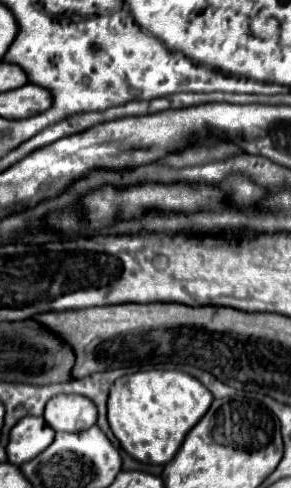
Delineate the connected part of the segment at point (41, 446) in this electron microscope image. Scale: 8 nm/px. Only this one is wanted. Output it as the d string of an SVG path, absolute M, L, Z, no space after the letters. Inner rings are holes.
M28 416L10 430L10 442L6 446L8 462L14 466L22 466L24 462L44 452L52 444L52 440L54 440L54 430L48 428L44 418Z

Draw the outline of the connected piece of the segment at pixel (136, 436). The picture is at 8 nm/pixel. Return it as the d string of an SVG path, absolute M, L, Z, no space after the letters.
M148 370L118 378L110 388L108 424L120 446L146 464L168 464L190 428L206 414L212 394L180 370Z

